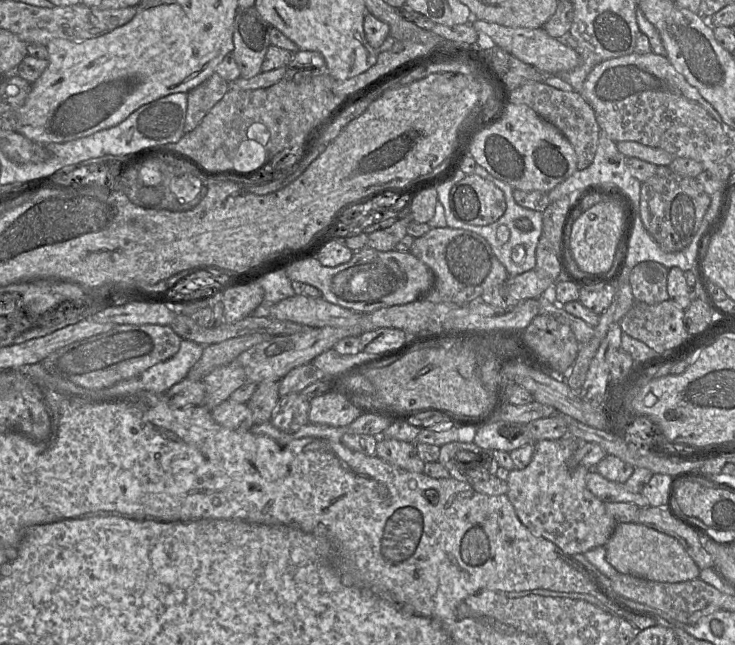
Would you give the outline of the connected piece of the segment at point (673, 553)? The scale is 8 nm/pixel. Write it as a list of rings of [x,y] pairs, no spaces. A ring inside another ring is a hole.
[[[617,523],[604,546],[607,562],[623,574],[668,583],[692,580],[700,575],[700,568],[675,538],[640,523]]]

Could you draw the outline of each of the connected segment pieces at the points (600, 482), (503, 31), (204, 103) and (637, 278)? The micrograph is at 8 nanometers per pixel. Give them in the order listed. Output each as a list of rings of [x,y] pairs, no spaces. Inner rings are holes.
[[[589,470],[586,476],[588,490],[598,499],[606,502],[628,502],[641,507],[649,506],[648,500],[641,493],[629,491],[625,483],[610,481],[595,470]]]
[[[483,20],[475,21],[472,26],[477,32],[488,35],[495,46],[535,67],[543,74],[569,72],[580,63],[580,56],[573,48],[566,45],[563,39],[549,36],[543,28],[507,27]]]
[[[215,72],[187,94],[187,111],[184,132],[194,130],[229,90],[229,83]]]
[[[655,261],[638,263],[631,271],[629,282],[636,302],[648,305],[669,300],[667,280],[669,269]]]

